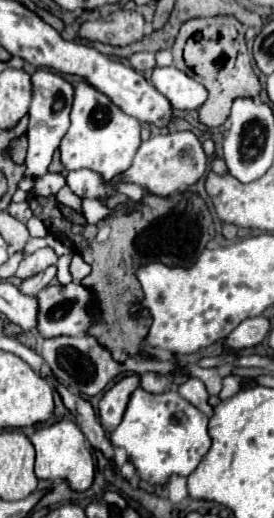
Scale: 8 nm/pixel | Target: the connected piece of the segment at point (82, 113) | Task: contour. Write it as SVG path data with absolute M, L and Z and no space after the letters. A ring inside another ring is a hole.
M79 81L75 85L71 127L59 145L61 163L65 167L87 167L99 173L105 183L111 183L131 167L131 161L141 145L139 131L141 131L141 125L135 117L129 117L127 113L123 113L95 87L89 87L89 83Z

